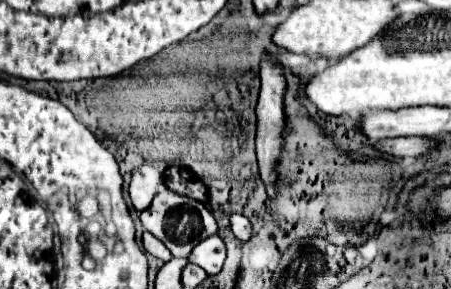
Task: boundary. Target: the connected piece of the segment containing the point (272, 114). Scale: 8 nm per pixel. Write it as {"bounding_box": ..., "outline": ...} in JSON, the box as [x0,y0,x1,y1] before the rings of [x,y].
{"bounding_box":[257,58,285,196],"outline":[[[265,58],[261,62],[261,94],[259,94],[259,102],[257,102],[257,118],[259,118],[259,130],[257,130],[257,158],[259,158],[259,170],[261,170],[261,178],[267,186],[269,196],[275,194],[273,190],[273,182],[275,182],[275,174],[273,168],[277,166],[277,158],[281,154],[281,146],[283,146],[283,92],[285,92],[285,78],[281,76],[281,68],[271,60]]]}

